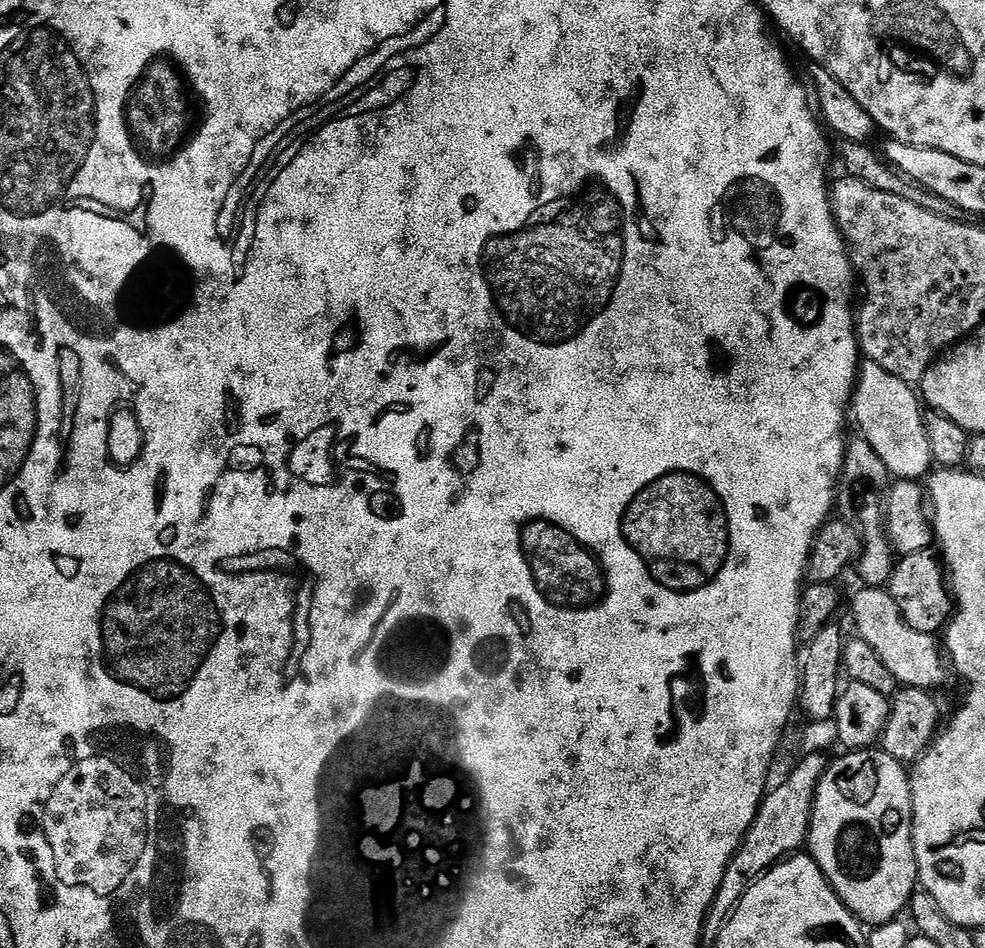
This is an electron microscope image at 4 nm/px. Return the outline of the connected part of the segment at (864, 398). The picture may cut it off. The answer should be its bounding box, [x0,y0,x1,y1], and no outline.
[850,361,934,481]

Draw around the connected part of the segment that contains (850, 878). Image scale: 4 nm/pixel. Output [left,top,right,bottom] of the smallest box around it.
[807,750,920,926]

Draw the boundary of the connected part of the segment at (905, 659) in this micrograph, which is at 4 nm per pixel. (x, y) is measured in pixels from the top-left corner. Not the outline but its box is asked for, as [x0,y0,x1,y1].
[852,587,950,688]

